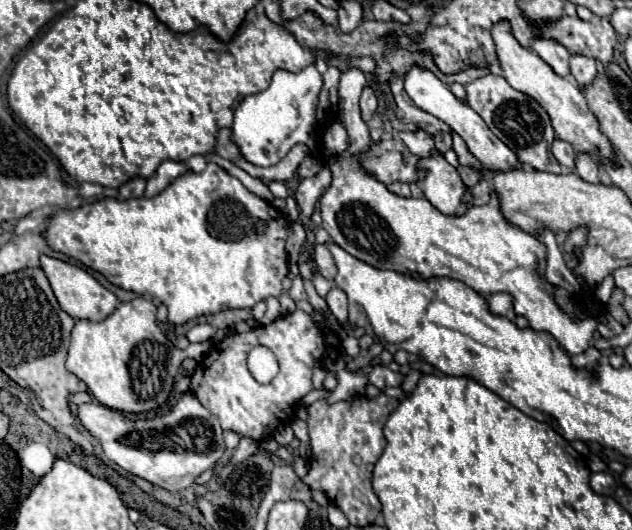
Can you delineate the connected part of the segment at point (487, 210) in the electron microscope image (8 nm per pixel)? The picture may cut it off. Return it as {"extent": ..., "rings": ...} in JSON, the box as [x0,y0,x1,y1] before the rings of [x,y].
{"extent":[319,68,597,354],"rings":[[[347,68],[341,72],[339,80],[339,118],[347,128],[347,134],[351,138],[351,146],[347,152],[343,152],[337,160],[329,162],[329,168],[333,172],[333,182],[331,186],[323,192],[319,198],[319,210],[323,216],[323,228],[331,234],[333,242],[339,244],[343,250],[353,254],[355,258],[375,266],[375,268],[387,268],[387,270],[397,270],[403,274],[411,274],[417,278],[433,278],[433,276],[445,276],[445,278],[455,278],[475,292],[483,296],[491,296],[495,292],[507,292],[513,296],[513,306],[515,314],[527,316],[529,324],[533,330],[545,330],[557,338],[557,342],[569,352],[569,354],[581,354],[589,348],[589,342],[593,338],[593,332],[597,330],[597,322],[593,318],[585,320],[573,320],[567,316],[557,302],[553,300],[553,286],[545,278],[545,244],[517,226],[511,226],[503,214],[499,212],[499,202],[497,196],[489,200],[485,206],[473,206],[469,214],[463,216],[445,216],[441,214],[429,200],[421,198],[401,198],[393,192],[387,190],[385,184],[379,180],[367,176],[359,164],[357,164],[357,154],[361,150],[369,148],[369,130],[367,124],[361,120],[361,110],[359,110],[359,96],[363,86],[367,84],[365,74],[359,68]]]}

